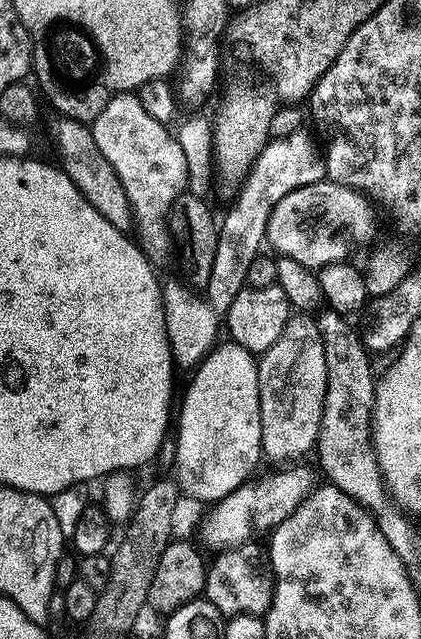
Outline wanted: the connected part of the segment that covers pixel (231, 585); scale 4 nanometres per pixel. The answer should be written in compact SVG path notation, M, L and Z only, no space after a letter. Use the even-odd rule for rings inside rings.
M246 543L237 545L234 548L224 548L222 551L216 552L214 555L215 562L210 562L207 570L207 587L205 590L206 600L213 603L213 607L217 607L217 611L223 613L224 618L230 619L239 616L240 613L249 615L250 617L262 618L271 609L271 603L275 599L275 575L273 572L272 562L263 554L263 549L254 543Z

